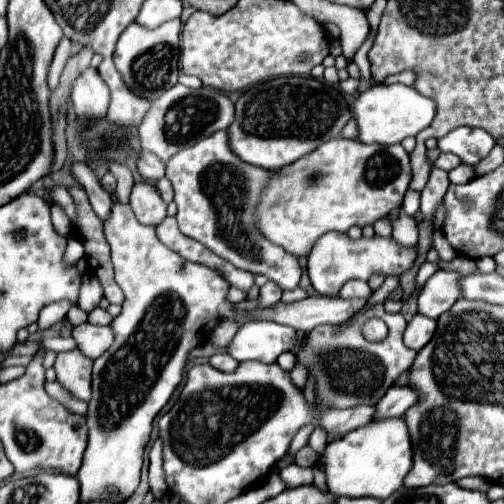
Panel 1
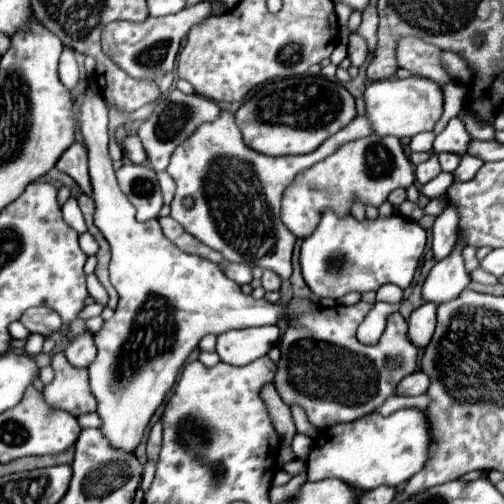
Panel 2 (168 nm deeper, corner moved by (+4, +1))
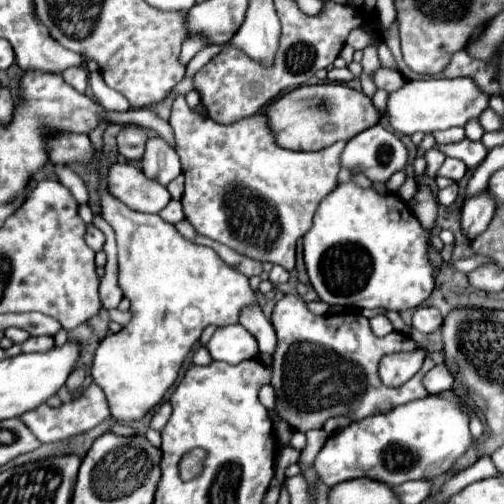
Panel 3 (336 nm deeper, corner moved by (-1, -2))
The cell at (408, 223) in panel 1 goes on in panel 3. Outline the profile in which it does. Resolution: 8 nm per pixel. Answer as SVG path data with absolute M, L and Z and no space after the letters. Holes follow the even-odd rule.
M407 177L407 181L401 185L401 189L397 191L397 195L403 199L403 201L411 201L411 197L417 193L417 183L411 179L411 177Z

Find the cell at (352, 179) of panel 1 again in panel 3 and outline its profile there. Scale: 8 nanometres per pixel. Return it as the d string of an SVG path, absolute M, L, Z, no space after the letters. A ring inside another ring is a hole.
M377 123L369 129L361 131L359 135L355 135L347 143L345 151L341 153L341 167L349 169L349 171L359 169L371 183L387 183L393 173L405 171L405 167L407 167L407 149L393 131L387 131Z

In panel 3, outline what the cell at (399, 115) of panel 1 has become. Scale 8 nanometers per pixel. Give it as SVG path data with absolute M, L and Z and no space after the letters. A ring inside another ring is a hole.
M467 77L461 79L421 79L421 81L407 81L405 87L399 91L389 93L385 117L393 131L403 135L413 135L415 131L421 133L435 133L449 127L463 127L469 119L479 117L481 111L489 105L489 95L483 93L475 83Z

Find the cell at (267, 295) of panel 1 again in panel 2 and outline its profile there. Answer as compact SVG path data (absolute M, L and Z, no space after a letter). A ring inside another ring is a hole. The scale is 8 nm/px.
M264 270L262 286L266 290L280 290L280 276L276 276L276 272L272 272L272 270Z

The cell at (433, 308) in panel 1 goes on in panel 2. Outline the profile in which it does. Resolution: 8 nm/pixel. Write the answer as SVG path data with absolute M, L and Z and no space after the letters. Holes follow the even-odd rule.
M458 240L454 244L454 250L430 270L422 286L424 300L442 304L442 302L454 300L468 286L470 274L464 268L464 258L462 258L464 246L466 244L460 244Z

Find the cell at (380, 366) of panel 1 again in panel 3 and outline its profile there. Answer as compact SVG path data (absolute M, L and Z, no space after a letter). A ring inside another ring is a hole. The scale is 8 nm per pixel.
M285 295L279 299L271 323L277 331L271 379L277 393L277 411L297 431L305 433L309 429L321 429L327 419L337 415L347 415L351 421L359 421L427 397L421 379L435 365L431 359L425 359L417 375L401 387L385 387L379 379L377 367L383 355L413 351L417 347L417 343L403 333L393 331L385 337L375 337L369 329L369 319L359 313L313 315L299 295Z

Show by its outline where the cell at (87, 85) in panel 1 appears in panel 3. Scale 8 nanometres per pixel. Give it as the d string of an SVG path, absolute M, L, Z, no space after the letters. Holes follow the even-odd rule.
M99 151L97 173L99 173L99 201L101 201L101 217L113 227L117 235L119 247L119 287L123 297L131 301L131 321L119 331L109 333L97 347L91 377L103 389L111 417L119 423L131 423L143 419L155 405L161 403L165 393L173 387L179 369L191 351L191 347L199 341L203 329L207 325L225 327L239 323L239 315L245 307L257 305L257 295L249 287L249 279L237 273L233 267L223 263L219 255L195 243L183 239L173 225L165 223L159 215L145 215L131 211L125 203L113 197L107 189L109 169L117 163L117 151Z

